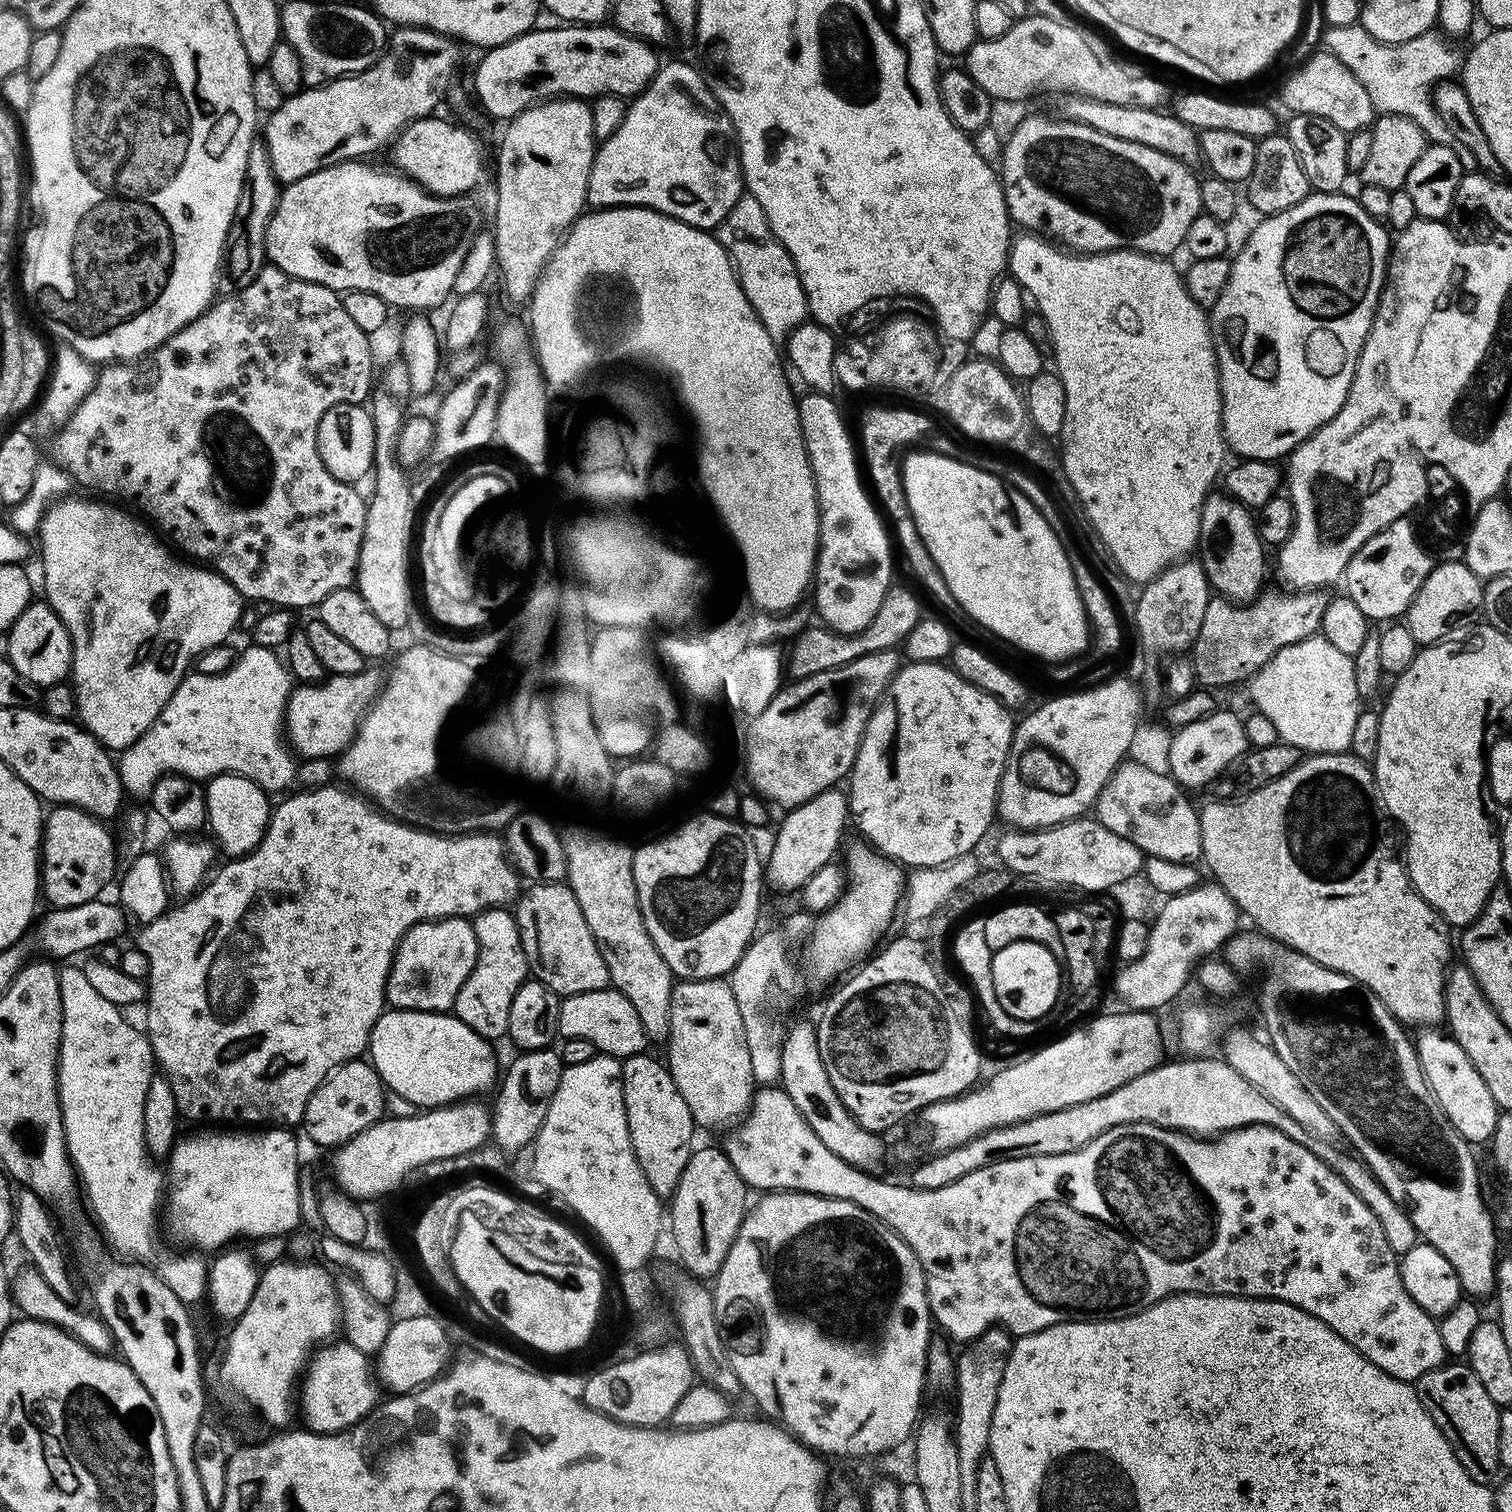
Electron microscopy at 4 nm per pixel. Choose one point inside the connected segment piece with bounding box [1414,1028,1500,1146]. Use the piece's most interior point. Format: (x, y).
(1464, 1098)

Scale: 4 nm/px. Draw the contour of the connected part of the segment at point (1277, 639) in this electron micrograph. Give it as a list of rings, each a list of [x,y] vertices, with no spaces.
[[[1320,590],[1283,591],[1265,591],[1247,606],[1208,607],[1198,638],[1190,649],[1197,681],[1205,689],[1219,690],[1223,684],[1247,681],[1269,664],[1278,650],[1319,633],[1329,597]]]

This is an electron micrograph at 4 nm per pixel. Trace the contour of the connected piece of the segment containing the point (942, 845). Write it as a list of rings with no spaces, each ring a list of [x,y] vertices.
[[[944,662],[937,663],[905,663],[892,678],[886,695],[879,701],[878,707],[868,719],[868,729],[860,743],[856,761],[850,773],[852,789],[847,789],[848,807],[851,819],[856,820],[865,841],[871,844],[881,856],[896,861],[909,869],[932,868],[948,864],[959,856],[971,853],[975,844],[988,832],[992,824],[992,816],[997,815],[996,795],[1000,792],[1000,779],[1008,763],[1008,751],[1012,749],[1014,731],[1013,713],[988,692],[964,680],[955,669]]]

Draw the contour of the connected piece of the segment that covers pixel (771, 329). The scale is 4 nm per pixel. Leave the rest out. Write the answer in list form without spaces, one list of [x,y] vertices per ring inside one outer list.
[[[747,194],[740,196],[738,202],[734,202],[734,210],[730,210],[715,228],[714,235],[728,251],[742,290],[750,306],[754,306],[754,314],[758,314],[762,326],[766,326],[770,338],[777,342],[787,341],[791,332],[809,319],[808,299],[792,256],[782,242],[778,242],[774,230],[770,230],[766,210],[762,210],[758,198]]]

